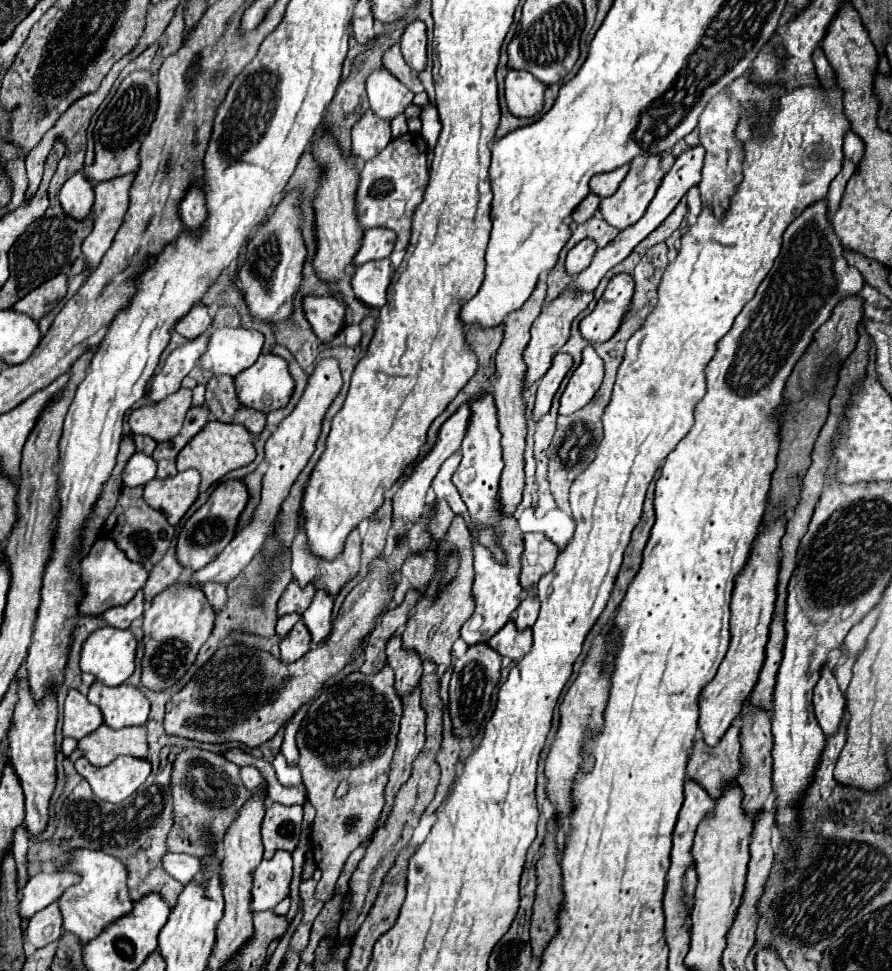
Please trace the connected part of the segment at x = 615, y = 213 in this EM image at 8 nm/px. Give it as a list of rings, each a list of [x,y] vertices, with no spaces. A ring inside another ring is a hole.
[[[640,154],[630,162],[630,170],[628,170],[626,178],[622,180],[622,184],[618,186],[618,190],[612,196],[600,200],[598,210],[600,210],[600,214],[604,218],[604,222],[608,222],[610,226],[614,226],[618,230],[624,230],[624,228],[632,226],[634,222],[638,222],[644,216],[650,200],[654,198],[654,194],[656,194],[656,190],[658,190],[662,178],[666,174],[662,170],[660,162],[662,162],[660,154]]]

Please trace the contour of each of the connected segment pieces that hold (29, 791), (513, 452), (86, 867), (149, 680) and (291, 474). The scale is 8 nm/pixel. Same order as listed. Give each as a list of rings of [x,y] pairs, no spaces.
[[[20,678],[20,700],[14,712],[14,724],[10,734],[10,764],[20,780],[26,800],[26,820],[24,826],[30,836],[40,836],[48,826],[48,804],[56,786],[56,748],[54,748],[54,728],[56,728],[56,696],[48,692],[38,704],[30,698],[30,686],[26,678]]]
[[[546,274],[540,276],[532,296],[524,302],[524,306],[512,314],[506,316],[504,326],[504,344],[500,346],[500,352],[496,354],[496,372],[490,380],[496,408],[498,408],[498,428],[502,432],[502,460],[504,470],[498,484],[498,502],[500,512],[504,516],[512,516],[522,500],[524,490],[524,448],[526,448],[526,400],[524,400],[524,374],[526,374],[526,362],[524,362],[524,350],[530,342],[530,326],[538,318],[542,304],[546,298]]]
[[[84,848],[84,850],[72,850],[72,856],[74,856],[72,862],[66,864],[66,868],[80,874],[82,880],[72,888],[68,888],[68,892],[64,892],[64,896],[60,896],[58,902],[64,916],[64,930],[76,934],[84,942],[90,942],[98,938],[120,916],[132,912],[134,902],[126,886],[128,870],[118,858],[112,858],[104,852]]]
[[[176,582],[160,592],[152,606],[144,612],[144,658],[142,684],[150,690],[166,690],[178,682],[190,664],[194,664],[198,650],[208,640],[214,626],[214,608],[208,604],[204,592],[194,586]]]
[[[322,358],[316,366],[314,372],[308,378],[306,390],[300,398],[300,402],[296,404],[296,408],[292,410],[290,416],[286,416],[276,432],[268,438],[266,442],[266,462],[268,462],[268,470],[262,478],[262,494],[260,494],[260,502],[254,510],[252,520],[234,536],[234,540],[222,550],[220,556],[216,556],[216,560],[212,560],[208,566],[204,566],[202,570],[196,570],[190,574],[190,582],[194,582],[196,586],[202,586],[204,582],[222,582],[228,584],[230,580],[234,580],[248,564],[250,560],[262,550],[264,538],[280,510],[280,504],[286,500],[292,484],[296,482],[298,474],[302,472],[302,468],[308,464],[310,456],[316,450],[316,440],[320,436],[322,430],[322,420],[326,410],[330,408],[332,400],[338,396],[342,388],[342,374],[340,374],[340,366],[336,358]]]

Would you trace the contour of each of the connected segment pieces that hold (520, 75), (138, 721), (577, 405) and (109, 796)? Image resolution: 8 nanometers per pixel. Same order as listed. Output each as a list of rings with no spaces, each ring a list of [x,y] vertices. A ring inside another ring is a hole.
[[[510,70],[506,76],[506,102],[514,116],[532,118],[544,106],[544,84],[528,72]]]
[[[94,682],[90,686],[88,700],[102,710],[104,722],[110,728],[144,726],[150,712],[148,698],[140,692],[140,688],[130,684],[108,688],[100,682]]]
[[[592,346],[584,348],[582,364],[574,370],[562,398],[560,398],[560,414],[568,416],[576,410],[584,408],[592,396],[598,392],[604,378],[604,362],[596,354]]]
[[[120,756],[102,768],[92,766],[86,758],[78,758],[74,766],[76,772],[90,782],[92,792],[106,802],[122,802],[150,774],[148,760],[132,760],[130,756]]]

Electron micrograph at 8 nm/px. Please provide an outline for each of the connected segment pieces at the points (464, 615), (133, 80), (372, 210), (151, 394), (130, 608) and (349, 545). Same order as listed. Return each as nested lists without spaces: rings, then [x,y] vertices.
[[[456,516],[452,522],[452,528],[448,530],[448,548],[452,548],[460,556],[460,568],[456,572],[456,580],[444,588],[444,592],[438,590],[438,584],[434,582],[432,588],[428,588],[428,596],[422,596],[422,600],[416,604],[414,614],[410,616],[406,630],[402,632],[402,648],[414,650],[422,660],[432,660],[438,666],[438,676],[446,672],[452,660],[452,644],[460,636],[462,624],[468,620],[474,608],[472,600],[472,580],[474,580],[474,568],[472,568],[472,536],[462,520],[462,516]]]
[[[134,70],[128,74],[96,122],[96,162],[84,168],[88,180],[104,182],[138,170],[138,150],[150,132],[156,108],[158,82],[154,80],[154,74],[148,70]]]
[[[406,132],[398,138],[392,138],[388,146],[378,152],[376,158],[368,160],[360,172],[358,186],[358,220],[364,228],[384,226],[398,234],[394,250],[404,250],[410,240],[410,216],[412,208],[420,204],[424,196],[424,182],[428,182],[428,160],[426,160],[426,142],[420,134]]]
[[[206,330],[204,334],[200,334],[198,338],[186,342],[184,346],[178,346],[164,362],[164,368],[152,378],[150,382],[150,390],[148,390],[148,402],[156,404],[160,400],[164,400],[166,396],[174,394],[180,384],[182,378],[188,376],[188,372],[194,368],[194,364],[200,360],[200,356],[206,352],[208,340],[210,340],[210,330]]]
[[[138,592],[126,606],[110,608],[102,614],[102,618],[106,620],[106,624],[110,624],[114,628],[130,628],[132,620],[142,616],[142,610],[144,610],[142,606],[144,606],[144,596],[142,596],[142,592]]]
[[[300,530],[292,542],[292,574],[294,578],[298,580],[300,588],[306,588],[306,584],[314,584],[316,590],[324,590],[326,594],[334,596],[338,594],[360,570],[360,552],[362,552],[362,538],[358,534],[358,530],[352,530],[348,540],[346,540],[346,546],[344,546],[344,552],[340,554],[340,560],[334,560],[334,562],[326,562],[326,560],[316,560],[316,556],[308,554],[308,548],[306,548],[306,534]]]

